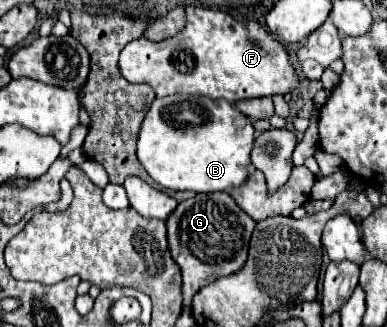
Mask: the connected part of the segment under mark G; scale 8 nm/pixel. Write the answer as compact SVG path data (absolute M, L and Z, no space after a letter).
M200 193L188 201L178 203L176 211L168 217L168 247L174 261L182 269L182 295L186 309L192 297L208 283L240 271L248 259L250 235L256 221L248 217L230 193Z

